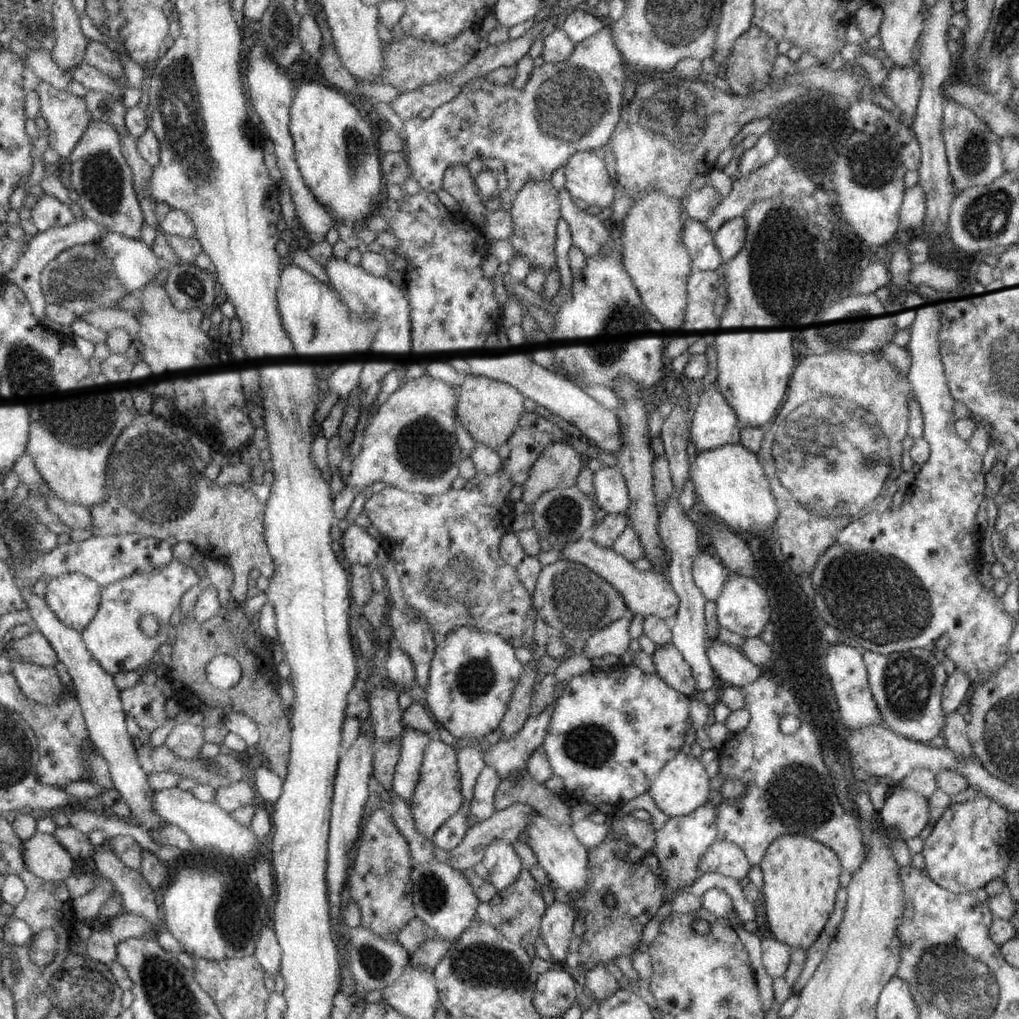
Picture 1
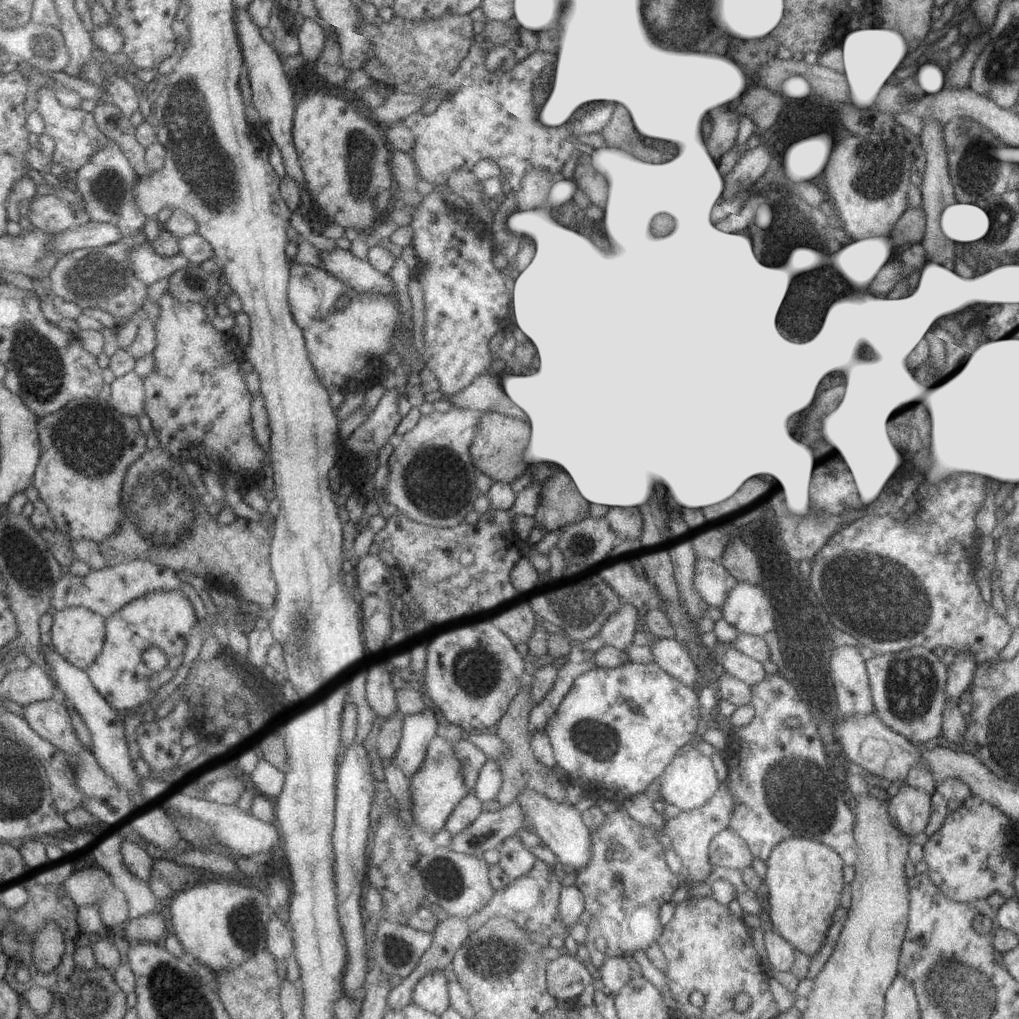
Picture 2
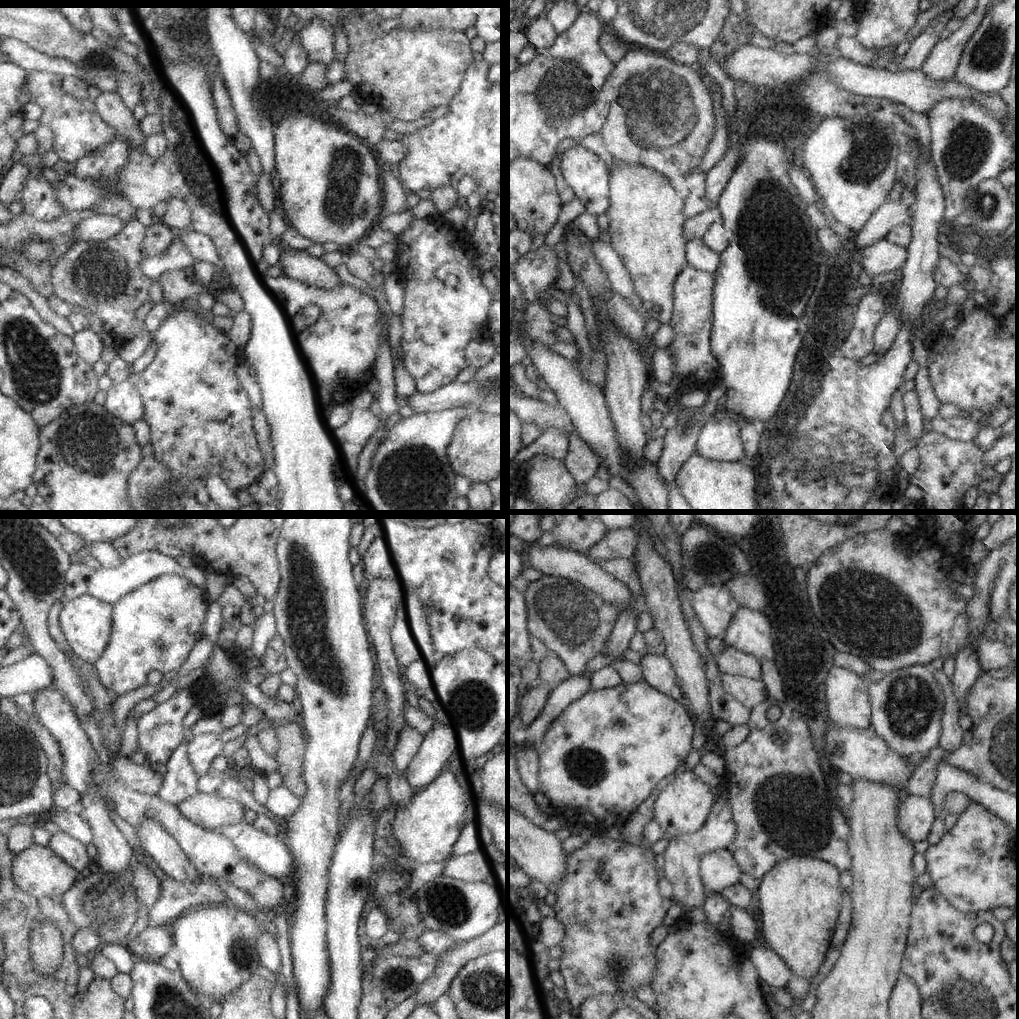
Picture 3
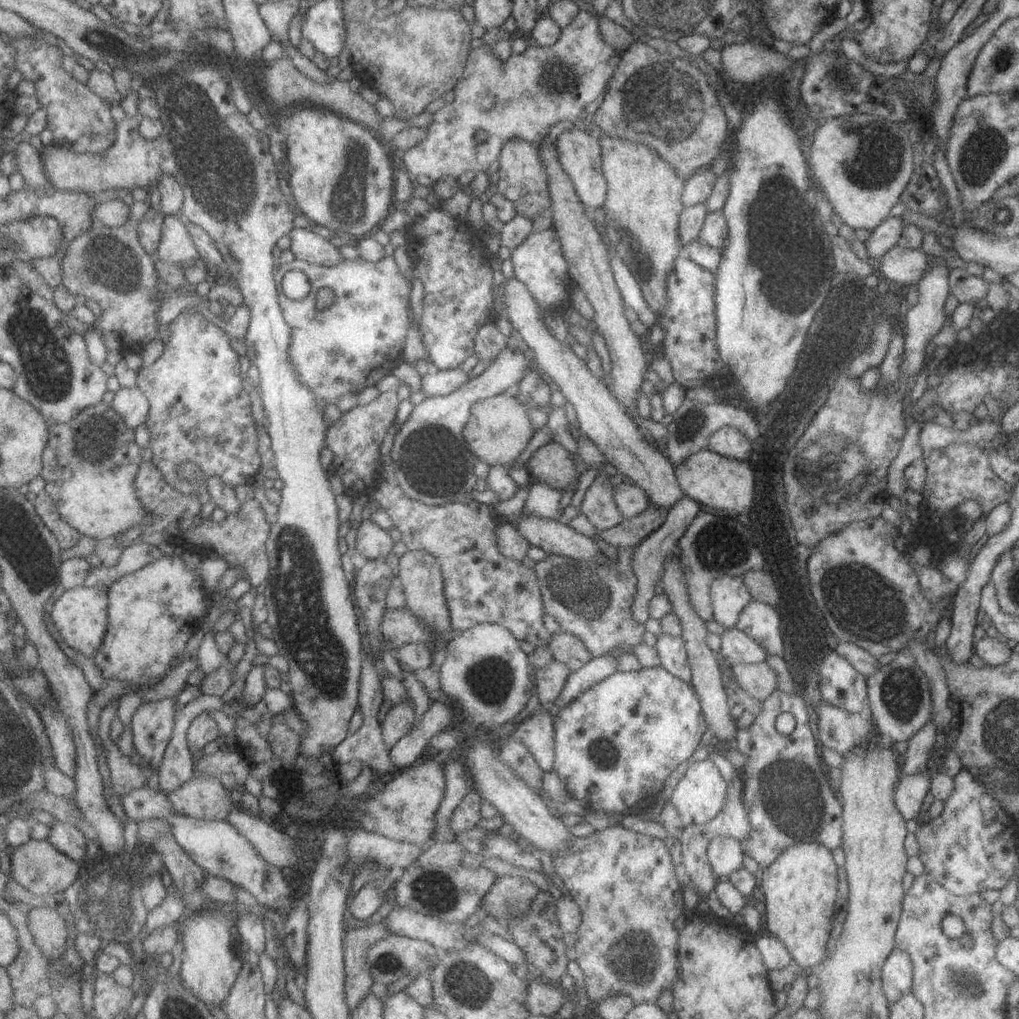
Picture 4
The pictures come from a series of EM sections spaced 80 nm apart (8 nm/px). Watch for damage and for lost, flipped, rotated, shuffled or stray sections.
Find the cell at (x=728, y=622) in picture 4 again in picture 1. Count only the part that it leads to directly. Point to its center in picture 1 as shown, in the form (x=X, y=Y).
(x=710, y=576)

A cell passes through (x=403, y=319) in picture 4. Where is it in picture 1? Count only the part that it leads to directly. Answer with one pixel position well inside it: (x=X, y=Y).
(x=329, y=342)

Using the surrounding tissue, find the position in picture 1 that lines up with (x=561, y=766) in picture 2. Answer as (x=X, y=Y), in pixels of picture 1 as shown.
(x=556, y=777)

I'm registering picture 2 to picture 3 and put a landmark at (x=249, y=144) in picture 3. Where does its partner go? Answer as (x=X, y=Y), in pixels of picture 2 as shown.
(x=270, y=138)

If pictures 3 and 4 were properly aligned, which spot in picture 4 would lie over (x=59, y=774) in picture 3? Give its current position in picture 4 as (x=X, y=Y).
(x=57, y=766)

